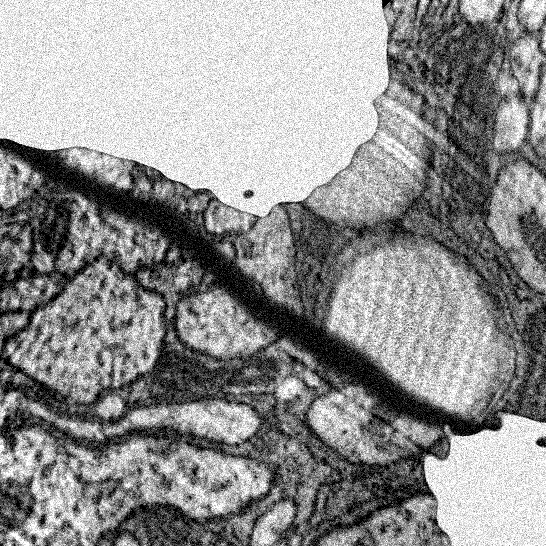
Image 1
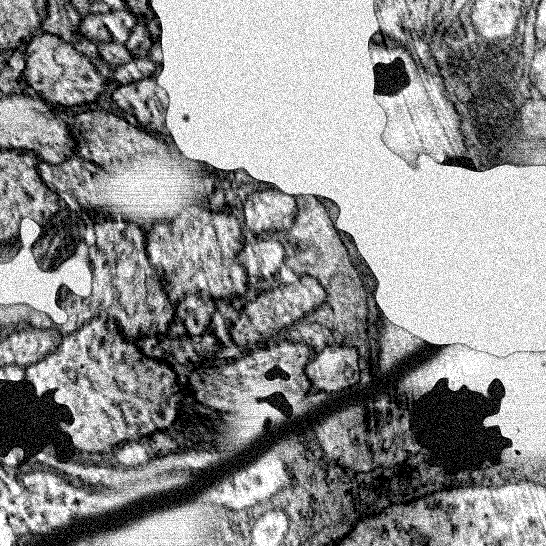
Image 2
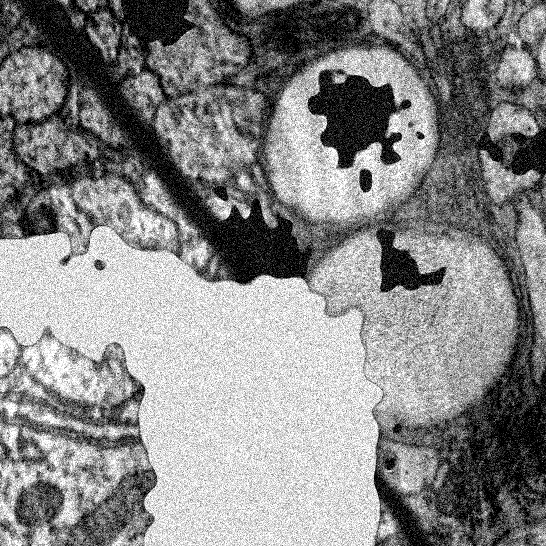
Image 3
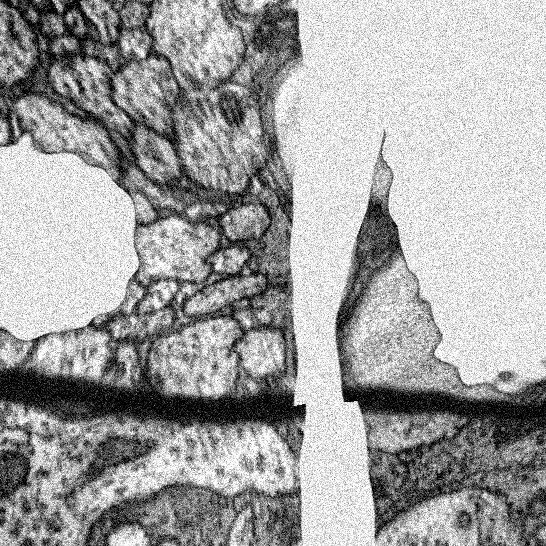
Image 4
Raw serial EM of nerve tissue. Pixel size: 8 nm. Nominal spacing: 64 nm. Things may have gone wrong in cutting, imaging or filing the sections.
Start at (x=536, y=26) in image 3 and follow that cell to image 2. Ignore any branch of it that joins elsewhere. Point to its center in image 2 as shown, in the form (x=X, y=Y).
(x=545, y=71)

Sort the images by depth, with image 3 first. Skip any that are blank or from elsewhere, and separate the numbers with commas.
3, 4, 2, 1

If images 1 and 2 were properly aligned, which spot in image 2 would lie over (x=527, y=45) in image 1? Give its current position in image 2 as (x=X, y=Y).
(x=545, y=68)

